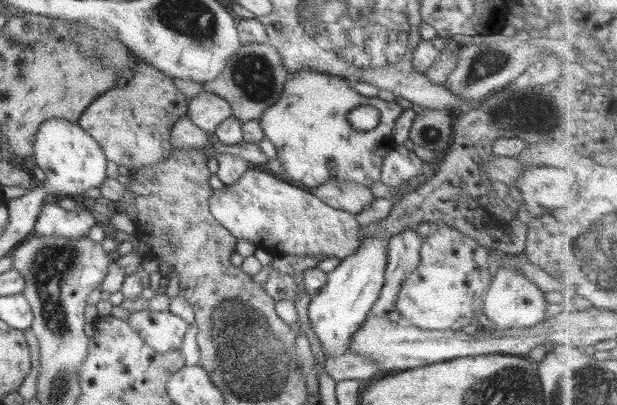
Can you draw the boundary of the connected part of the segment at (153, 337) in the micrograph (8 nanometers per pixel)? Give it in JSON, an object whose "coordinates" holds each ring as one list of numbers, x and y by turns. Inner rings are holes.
{"coordinates":[[169,311,132,312,127,322,160,353,180,349,189,328,188,322]]}

